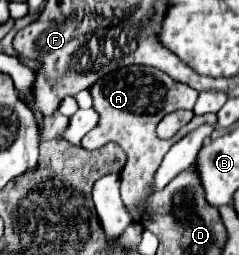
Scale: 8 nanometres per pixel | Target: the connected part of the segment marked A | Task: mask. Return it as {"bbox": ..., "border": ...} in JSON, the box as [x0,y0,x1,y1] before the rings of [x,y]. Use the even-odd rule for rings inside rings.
{"bbox":[81,66,217,208],"border":[[[129,66],[129,68],[119,68],[113,74],[103,76],[101,80],[97,80],[91,86],[91,94],[93,94],[93,108],[99,112],[101,120],[99,124],[87,132],[81,140],[81,146],[87,150],[97,150],[111,141],[121,144],[121,148],[127,152],[127,164],[121,172],[121,198],[125,202],[125,206],[133,208],[141,194],[147,190],[155,170],[159,168],[163,156],[167,154],[167,150],[181,140],[181,136],[187,136],[189,130],[199,128],[201,124],[213,124],[213,128],[217,128],[217,116],[215,114],[205,114],[205,116],[193,116],[189,126],[183,126],[171,140],[161,140],[155,134],[155,126],[157,122],[169,114],[175,112],[179,108],[187,108],[193,110],[199,92],[193,90],[187,84],[175,82],[173,78],[165,76],[165,72],[157,70],[157,68],[149,68],[149,66]],[[177,90],[179,90],[179,104],[177,104]],[[107,122],[107,124],[103,124]]]}

